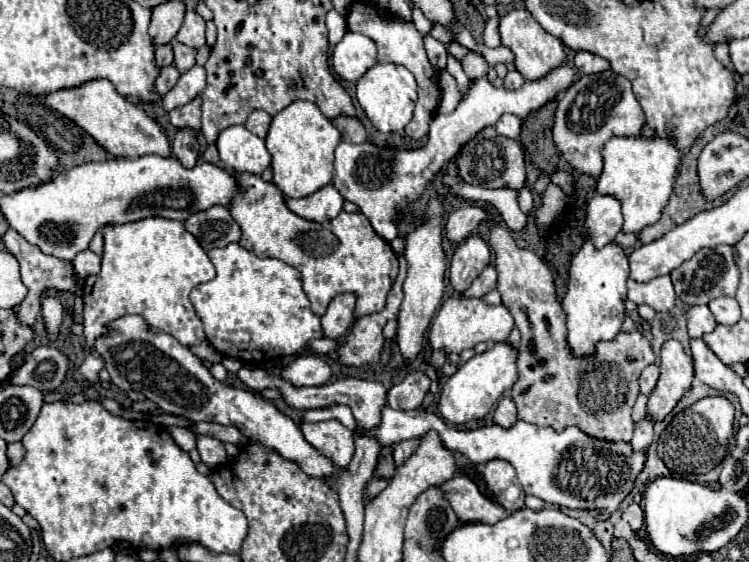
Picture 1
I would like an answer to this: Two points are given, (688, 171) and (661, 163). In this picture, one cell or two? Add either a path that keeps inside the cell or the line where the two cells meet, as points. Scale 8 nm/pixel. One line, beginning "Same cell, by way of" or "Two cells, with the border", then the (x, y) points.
Two cells, with the border (637, 234), (660, 220), (662, 211), (672, 196), (673, 186), (675, 185), (683, 154)

